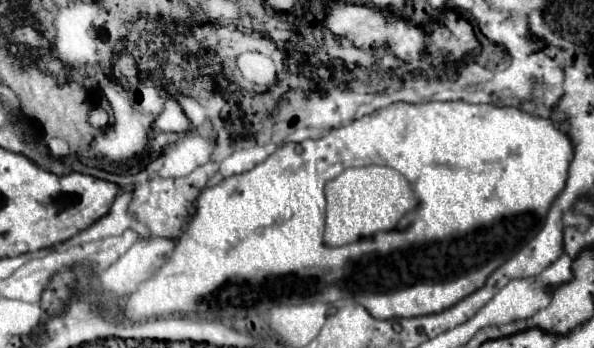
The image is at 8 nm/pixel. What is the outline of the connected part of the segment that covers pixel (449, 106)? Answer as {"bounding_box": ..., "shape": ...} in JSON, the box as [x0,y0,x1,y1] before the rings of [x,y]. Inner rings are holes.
{"bounding_box":[123,101,573,321],"shape":[[[399,101],[399,103],[391,103],[389,107],[377,109],[375,113],[369,113],[363,119],[355,119],[347,125],[331,129],[321,139],[307,139],[303,143],[285,143],[285,145],[277,147],[277,151],[273,155],[269,155],[263,163],[255,165],[253,169],[239,173],[239,175],[233,175],[233,177],[227,177],[221,183],[203,189],[203,193],[197,199],[197,211],[191,217],[187,231],[179,237],[173,255],[155,273],[155,277],[143,281],[139,285],[139,289],[127,297],[123,311],[131,319],[149,319],[149,317],[157,317],[157,315],[173,315],[175,313],[175,315],[199,315],[199,317],[223,321],[223,319],[233,317],[233,315],[245,315],[247,311],[267,311],[269,307],[273,307],[277,303],[285,303],[285,305],[309,303],[309,301],[333,303],[339,299],[351,299],[351,301],[365,305],[365,309],[369,313],[391,313],[391,317],[419,317],[419,315],[441,313],[445,307],[453,307],[457,301],[461,301],[469,293],[481,289],[481,285],[485,285],[489,273],[493,273],[499,265],[503,265],[513,253],[517,253],[521,247],[525,247],[539,233],[539,229],[547,217],[549,205],[555,201],[555,197],[565,187],[567,169],[569,169],[571,159],[573,159],[571,137],[565,131],[561,131],[561,127],[553,119],[525,113],[519,107],[509,107],[509,105],[497,107],[495,103],[473,105],[473,103],[465,103],[465,101],[425,101],[425,103],[403,103],[403,101]],[[365,165],[387,165],[411,181],[413,189],[419,195],[419,205],[415,209],[417,211],[415,223],[403,231],[375,233],[371,243],[367,241],[367,247],[361,247],[361,241],[351,243],[351,245],[343,245],[343,247],[325,247],[321,243],[323,219],[325,219],[323,187],[329,179],[335,179],[343,169],[365,167]]]}

